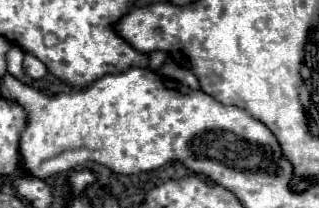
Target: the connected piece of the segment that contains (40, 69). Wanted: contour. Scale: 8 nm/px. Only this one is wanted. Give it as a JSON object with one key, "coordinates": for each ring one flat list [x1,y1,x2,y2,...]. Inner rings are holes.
{"coordinates":[[25,53,25,59,23,59,23,69,29,77,33,79,43,79,47,75,47,67,31,53]]}

